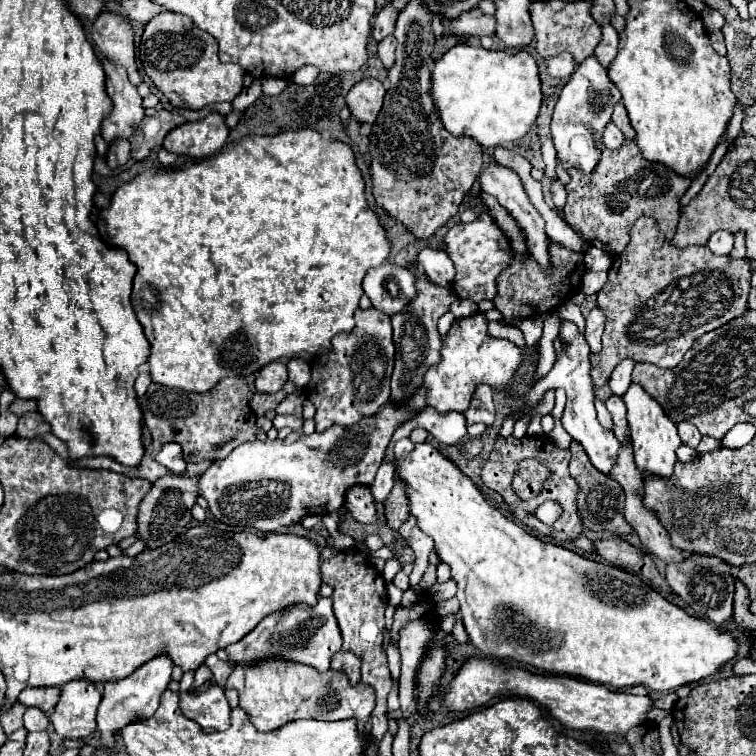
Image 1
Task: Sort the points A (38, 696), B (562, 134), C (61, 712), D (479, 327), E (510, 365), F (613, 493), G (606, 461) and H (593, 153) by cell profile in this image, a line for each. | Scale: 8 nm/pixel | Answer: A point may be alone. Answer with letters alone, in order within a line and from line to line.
A
B H
C
D E
F
G

